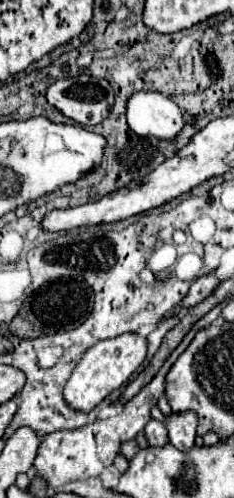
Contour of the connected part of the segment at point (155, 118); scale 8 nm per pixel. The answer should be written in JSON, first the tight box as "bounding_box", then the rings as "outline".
{"bounding_box":[127,92,183,140],"outline":[[[137,92],[127,102],[127,122],[139,136],[173,140],[183,128],[179,106],[161,92]]]}

